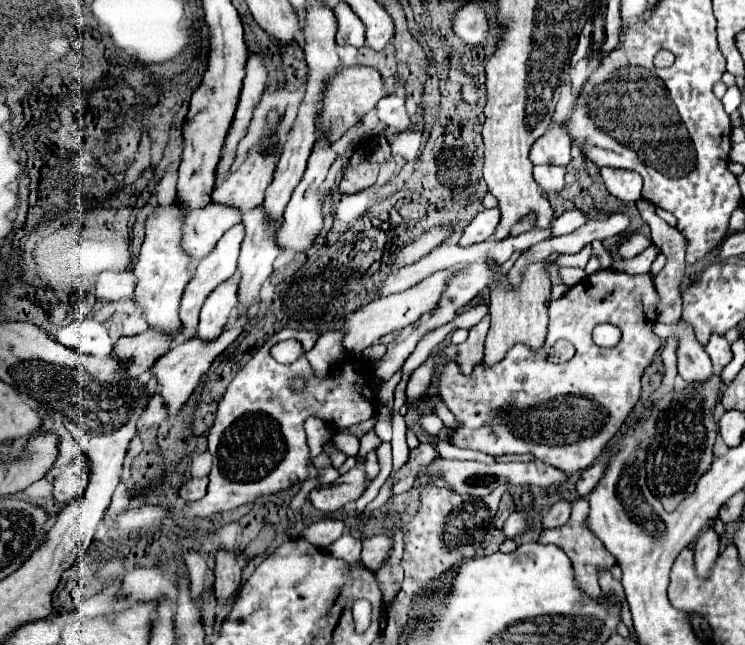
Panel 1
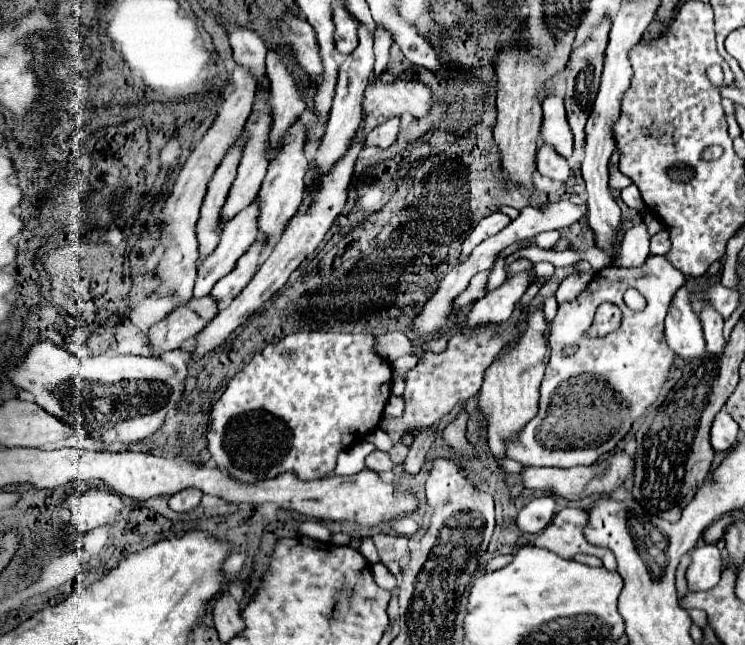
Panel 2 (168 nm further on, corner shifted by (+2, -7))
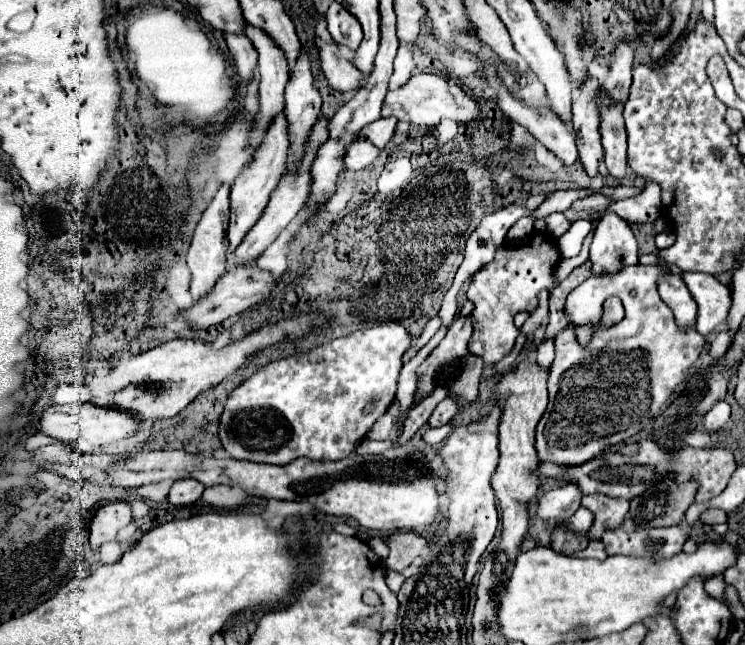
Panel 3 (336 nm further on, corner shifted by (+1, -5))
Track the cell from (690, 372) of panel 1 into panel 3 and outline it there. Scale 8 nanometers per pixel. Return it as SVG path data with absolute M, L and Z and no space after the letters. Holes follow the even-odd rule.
M666 274L664 278L658 280L658 292L660 292L662 300L674 312L678 330L682 330L682 332L692 330L698 308L696 308L696 302L694 302L690 290L686 290L684 280L676 274Z

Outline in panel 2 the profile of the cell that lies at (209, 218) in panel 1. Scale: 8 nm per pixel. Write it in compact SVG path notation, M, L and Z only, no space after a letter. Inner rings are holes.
M263 74L261 82L259 82L259 88L257 88L257 94L255 94L255 102L253 102L253 110L247 118L247 124L245 124L245 132L247 132L247 138L243 142L243 152L241 152L241 162L239 162L239 170L237 170L237 178L231 186L231 192L229 192L229 200L225 202L225 212L221 212L221 222L229 220L229 216L237 214L241 208L249 206L253 202L253 198L257 196L259 188L261 188L261 182L265 178L265 172L267 172L267 166L269 166L269 130L273 126L273 116L271 116L271 106L269 106L269 96L271 96L271 82L269 82L269 76Z

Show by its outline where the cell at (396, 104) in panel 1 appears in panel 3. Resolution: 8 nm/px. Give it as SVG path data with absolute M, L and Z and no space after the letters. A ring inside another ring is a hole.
M378 118L376 122L364 126L364 128L360 130L358 138L368 140L368 142L372 142L372 144L378 146L378 148L384 148L384 146L390 142L396 124L398 124L396 118Z

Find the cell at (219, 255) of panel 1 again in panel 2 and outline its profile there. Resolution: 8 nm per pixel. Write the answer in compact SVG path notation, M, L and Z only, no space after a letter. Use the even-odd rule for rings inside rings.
M255 198L247 208L223 224L219 246L201 262L193 290L195 296L205 296L205 292L211 292L215 282L233 270L233 264L237 264L237 260L247 252L249 244L257 238L257 218L259 200Z

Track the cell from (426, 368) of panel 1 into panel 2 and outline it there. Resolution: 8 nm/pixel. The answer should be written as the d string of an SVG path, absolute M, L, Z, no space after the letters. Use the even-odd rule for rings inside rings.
M497 326L483 328L481 332L473 332L473 336L451 336L449 346L441 354L425 354L419 364L405 376L405 414L401 418L385 416L381 420L381 428L391 436L393 450L389 452L395 464L401 464L409 452L407 446L401 444L401 438L409 434L407 430L417 428L429 428L437 420L441 420L445 414L453 410L457 402L467 402L481 390L483 374L489 368L489 364L497 358L503 346L507 346L511 340L518 338L519 331L501 332Z

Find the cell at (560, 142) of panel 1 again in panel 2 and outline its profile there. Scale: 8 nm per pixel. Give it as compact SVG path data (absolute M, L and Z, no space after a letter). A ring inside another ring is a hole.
M547 96L543 100L543 126L541 126L541 134L543 140L547 144L553 144L553 148L557 148L557 152L561 152L561 156L569 158L571 150L573 150L573 132L567 124L567 116L565 116L565 106L563 106L563 98L561 96Z

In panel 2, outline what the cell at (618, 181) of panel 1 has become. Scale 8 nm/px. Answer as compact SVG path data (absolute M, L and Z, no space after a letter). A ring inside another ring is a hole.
M615 150L611 160L609 160L609 186L617 188L617 190L623 190L629 184L631 184L631 180L619 170L619 150Z

